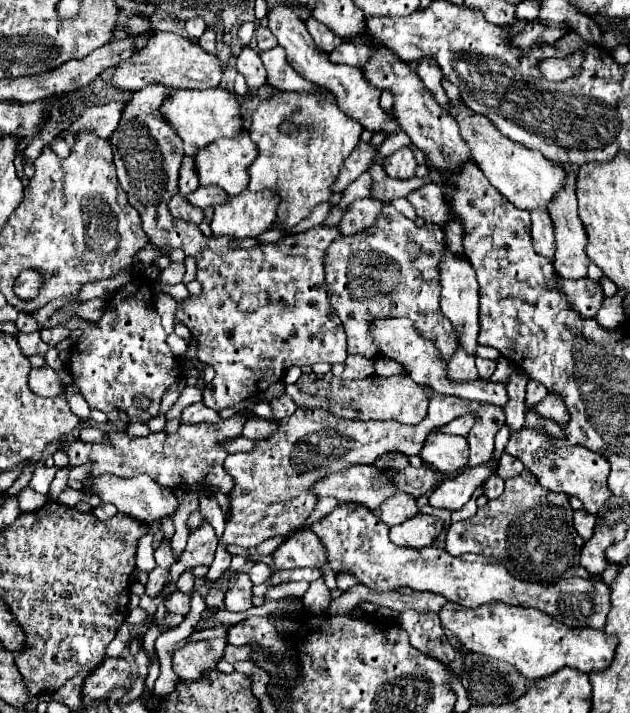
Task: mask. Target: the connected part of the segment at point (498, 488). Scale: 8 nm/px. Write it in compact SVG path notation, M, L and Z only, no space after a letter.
M491 475L491 477L487 477L487 481L483 483L483 495L487 497L487 499L497 499L501 493L503 493L503 479L499 477L499 475Z

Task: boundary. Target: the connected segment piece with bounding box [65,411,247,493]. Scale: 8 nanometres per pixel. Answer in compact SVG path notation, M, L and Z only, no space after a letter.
M247 411L237 413L235 417L223 421L221 425L181 425L177 433L149 433L147 437L127 437L125 433L109 433L109 443L83 443L73 441L65 445L65 451L69 453L71 465L83 465L87 461L95 461L91 473L113 473L119 477L133 477L139 473L147 473L153 477L159 485L165 487L181 487L181 485L209 485L211 489L221 489L223 493L229 493L233 487L233 479L225 473L223 461L227 457L227 451L219 447L219 443L227 437L239 437L243 423L245 423Z

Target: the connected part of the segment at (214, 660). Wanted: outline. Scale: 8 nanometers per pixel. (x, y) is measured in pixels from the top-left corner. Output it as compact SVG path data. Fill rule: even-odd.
M205 639L173 653L173 670L181 680L197 681L223 659L223 639Z

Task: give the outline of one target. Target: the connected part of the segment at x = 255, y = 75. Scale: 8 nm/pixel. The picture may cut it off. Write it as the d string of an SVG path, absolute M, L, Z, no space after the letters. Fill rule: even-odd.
M243 47L241 55L237 57L237 71L245 75L249 91L257 91L267 79L267 73L265 73L265 67L261 63L261 57L251 47Z

